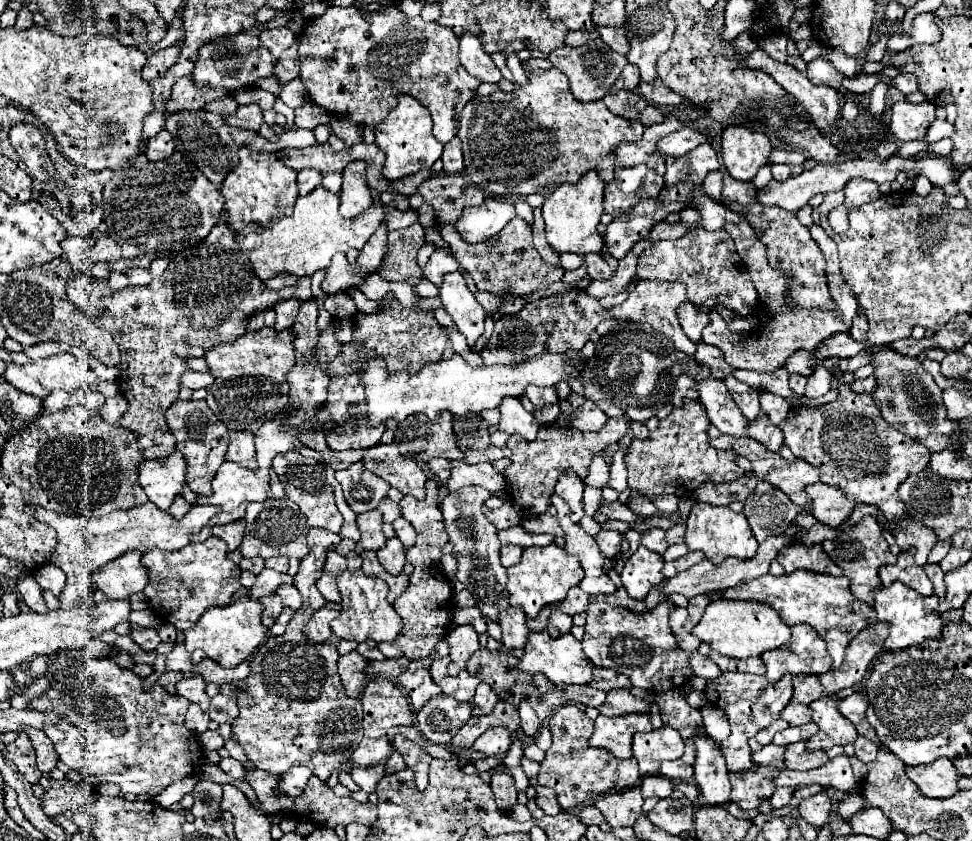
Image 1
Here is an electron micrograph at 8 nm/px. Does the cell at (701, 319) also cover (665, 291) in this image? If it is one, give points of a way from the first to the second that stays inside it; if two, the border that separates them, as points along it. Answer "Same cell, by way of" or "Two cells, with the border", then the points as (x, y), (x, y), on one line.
Two cells, with the border (688, 301), (678, 306), (677, 317), (679, 320), (679, 325), (681, 326), (681, 331), (684, 331), (686, 333), (686, 336), (692, 342), (697, 343)

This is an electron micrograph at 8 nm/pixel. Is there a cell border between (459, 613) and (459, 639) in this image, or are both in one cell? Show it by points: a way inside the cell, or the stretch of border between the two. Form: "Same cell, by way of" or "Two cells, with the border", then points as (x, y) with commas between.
Two cells, with the border (457, 626), (471, 625), (471, 627), (474, 627), (479, 632), (479, 634)

